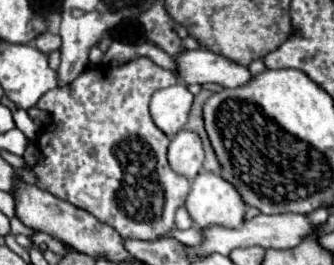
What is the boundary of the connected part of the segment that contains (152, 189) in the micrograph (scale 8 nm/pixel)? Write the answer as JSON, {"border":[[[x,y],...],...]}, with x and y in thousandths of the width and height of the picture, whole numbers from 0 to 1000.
{"border":[[[437,215],[401,223],[401,230],[389,230],[389,238],[377,238],[377,245],[359,245],[359,253],[299,245],[299,253],[287,253],[287,260],[257,260],[257,268],[246,268],[210,321],[156,336],[156,343],[144,343],[144,351],[114,381],[114,404],[132,411],[132,419],[144,419],[144,426],[156,434],[156,464],[150,464],[150,472],[120,502],[120,517],[114,517],[114,555],[120,555],[120,570],[132,577],[132,608],[114,615],[114,623],[102,623],[102,630],[72,630],[60,653],[78,653],[78,668],[90,668],[90,683],[102,683],[102,698],[132,706],[138,721],[162,728],[174,751],[210,758],[216,774],[228,774],[228,781],[240,781],[240,789],[275,804],[293,834],[305,834],[305,842],[341,857],[365,894],[395,894],[395,902],[473,902],[473,894],[485,894],[497,872],[509,872],[509,864],[521,857],[521,804],[527,804],[533,781],[551,774],[551,758],[557,758],[557,743],[563,743],[563,728],[569,728],[569,683],[509,638],[503,600],[497,600],[497,562],[503,562],[509,525],[461,472],[461,457],[455,457],[455,442],[449,442],[449,411],[443,411],[449,366],[461,358],[461,343],[473,343],[473,336],[485,336],[485,328],[509,328],[509,321],[521,321],[521,313],[533,313],[533,291],[521,291],[521,275],[509,275],[509,268],[497,268],[497,260],[485,260],[485,253],[473,253],[467,238],[455,238],[455,230],[437,223]]]}

